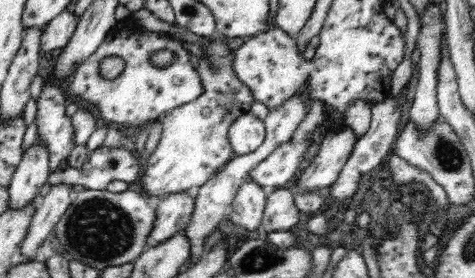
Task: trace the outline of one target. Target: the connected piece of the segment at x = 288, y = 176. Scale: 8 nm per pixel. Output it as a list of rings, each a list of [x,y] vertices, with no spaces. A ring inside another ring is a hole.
[[[302,138],[298,142],[294,142],[292,139],[286,141],[264,162],[260,162],[259,166],[248,174],[248,178],[263,189],[265,196],[270,195],[274,190],[298,176],[300,172],[298,166],[300,167],[304,152],[310,142],[311,140],[308,138]]]

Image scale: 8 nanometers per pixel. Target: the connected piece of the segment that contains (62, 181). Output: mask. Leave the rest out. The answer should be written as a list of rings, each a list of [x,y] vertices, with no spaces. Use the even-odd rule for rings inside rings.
[[[99,147],[88,154],[80,170],[57,170],[49,175],[47,182],[51,187],[63,185],[104,191],[114,180],[136,183],[140,179],[142,165],[143,161],[123,147]]]

